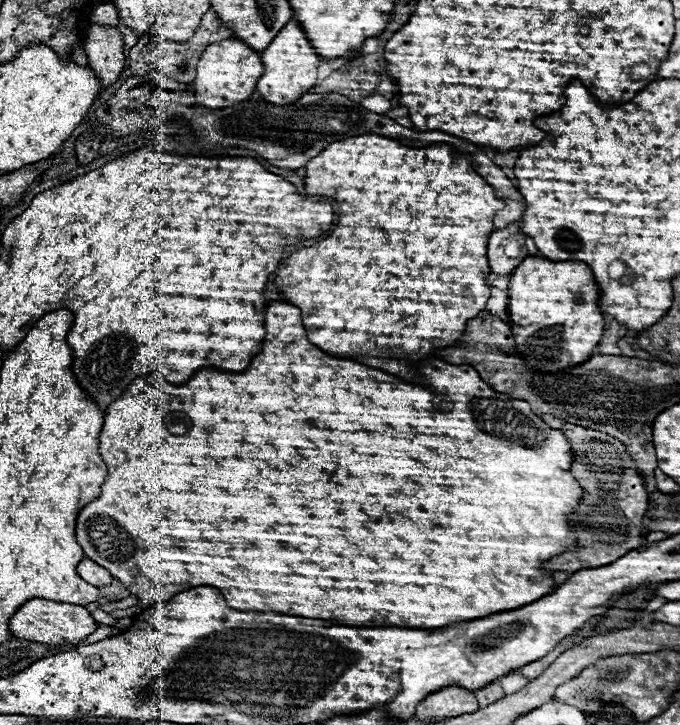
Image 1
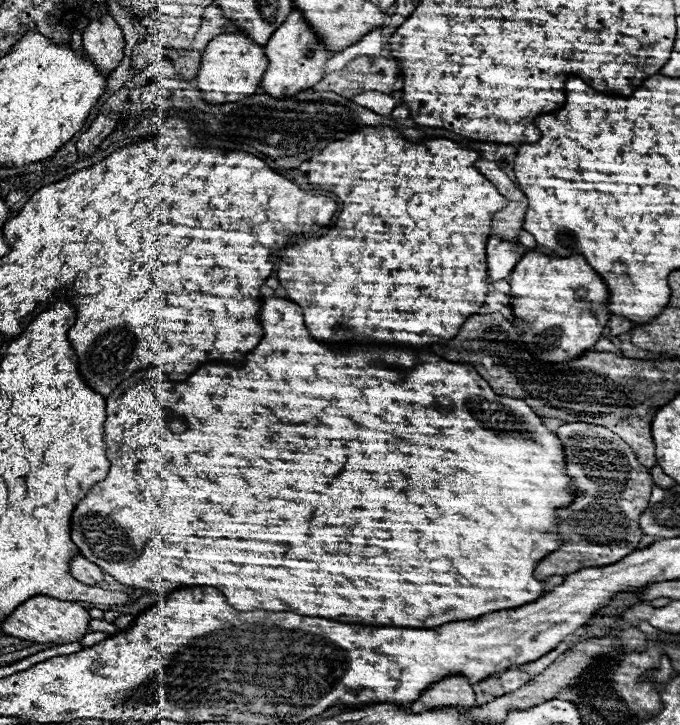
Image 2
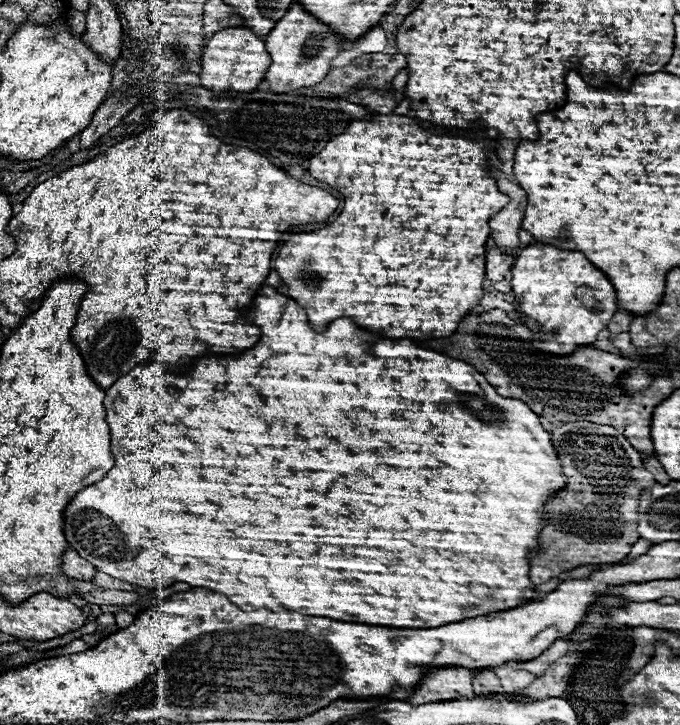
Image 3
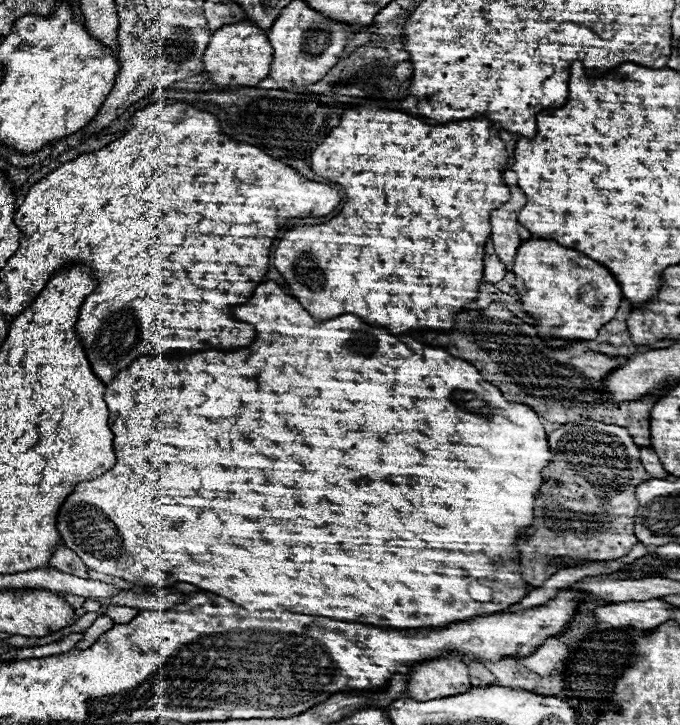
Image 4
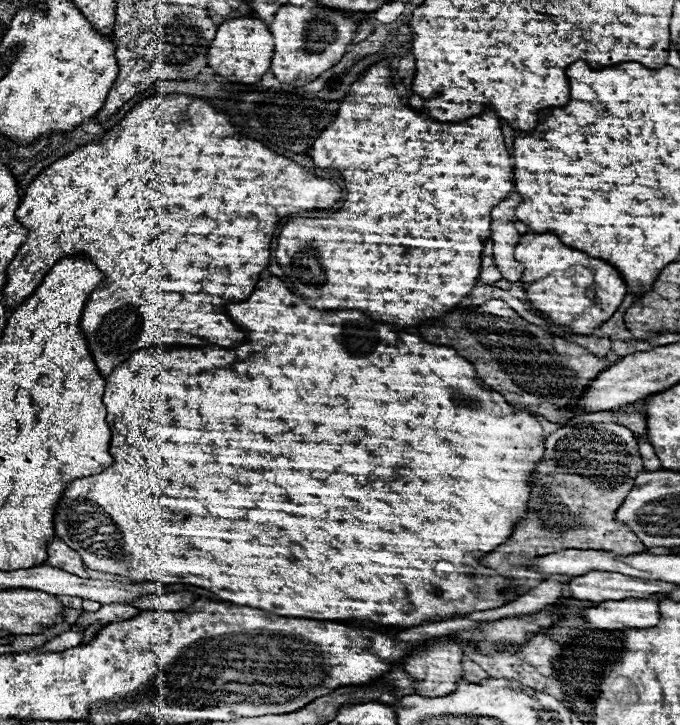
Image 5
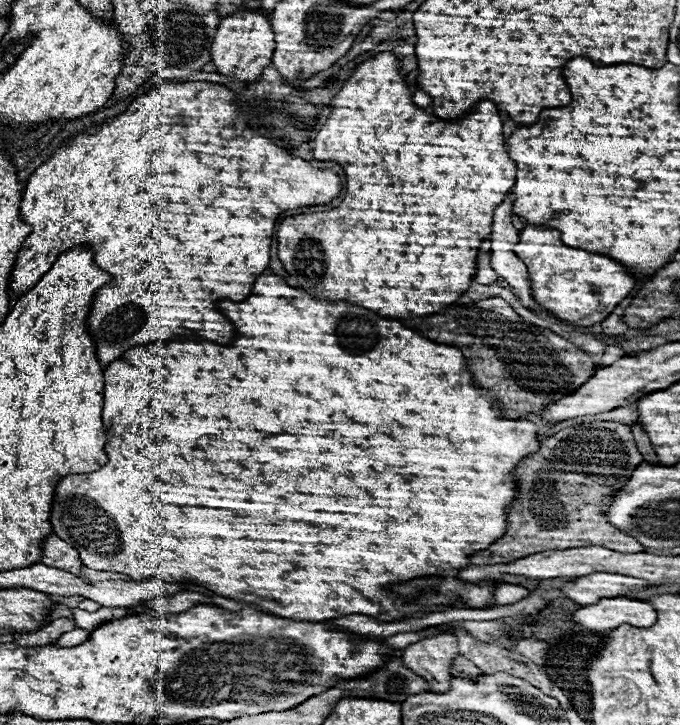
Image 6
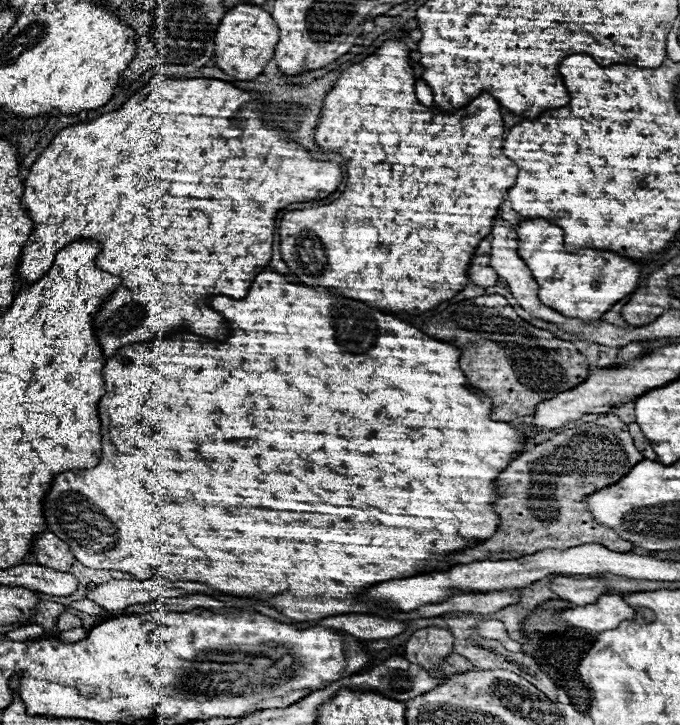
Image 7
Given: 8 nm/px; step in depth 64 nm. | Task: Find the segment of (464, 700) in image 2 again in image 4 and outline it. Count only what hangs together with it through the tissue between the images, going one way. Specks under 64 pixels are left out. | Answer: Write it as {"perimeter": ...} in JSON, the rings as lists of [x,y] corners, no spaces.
{"perimeter":[[[450,656],[414,664],[406,696],[426,702],[434,698],[456,696],[466,692],[470,686],[468,666],[460,658]]]}

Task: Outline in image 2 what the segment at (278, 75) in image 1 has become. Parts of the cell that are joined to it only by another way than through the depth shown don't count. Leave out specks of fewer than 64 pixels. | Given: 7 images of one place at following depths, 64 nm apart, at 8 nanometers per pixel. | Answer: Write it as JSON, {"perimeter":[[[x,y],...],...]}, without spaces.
{"perimeter":[[[294,10],[286,18],[286,22],[274,32],[274,36],[264,46],[264,54],[268,58],[268,70],[262,76],[260,88],[268,96],[276,96],[276,98],[296,96],[298,92],[308,90],[314,84],[318,84],[322,80],[322,68],[324,68],[326,60],[332,56],[332,52],[324,50],[324,46],[318,42],[312,28],[304,22],[304,18],[298,10]]]}

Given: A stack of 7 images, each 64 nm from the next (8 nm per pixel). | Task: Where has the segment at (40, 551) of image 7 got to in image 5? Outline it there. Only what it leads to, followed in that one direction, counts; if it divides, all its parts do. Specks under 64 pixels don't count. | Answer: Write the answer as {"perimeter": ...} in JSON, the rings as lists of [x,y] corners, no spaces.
{"perimeter":[[[58,538],[48,546],[48,560],[46,560],[46,564],[52,564],[54,568],[64,568],[64,570],[68,570],[68,572],[72,572],[76,576],[88,576],[80,556],[72,548],[68,548],[62,540],[58,540]]]}

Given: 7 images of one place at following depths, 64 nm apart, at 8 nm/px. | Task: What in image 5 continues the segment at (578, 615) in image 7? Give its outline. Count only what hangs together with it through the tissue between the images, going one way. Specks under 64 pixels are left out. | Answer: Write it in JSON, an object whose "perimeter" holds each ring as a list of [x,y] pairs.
{"perimeter":[[[626,598],[620,602],[606,600],[586,612],[586,622],[600,630],[626,628],[654,628],[660,622],[658,600]]]}

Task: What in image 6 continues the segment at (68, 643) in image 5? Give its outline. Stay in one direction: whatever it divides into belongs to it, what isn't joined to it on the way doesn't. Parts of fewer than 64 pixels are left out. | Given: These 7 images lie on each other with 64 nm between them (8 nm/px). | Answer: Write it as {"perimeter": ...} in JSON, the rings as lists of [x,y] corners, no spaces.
{"perimeter":[[[76,628],[76,630],[72,630],[72,632],[64,632],[64,634],[62,634],[58,640],[54,640],[52,644],[58,646],[58,648],[70,648],[70,646],[82,644],[86,638],[88,638],[88,632]]]}

